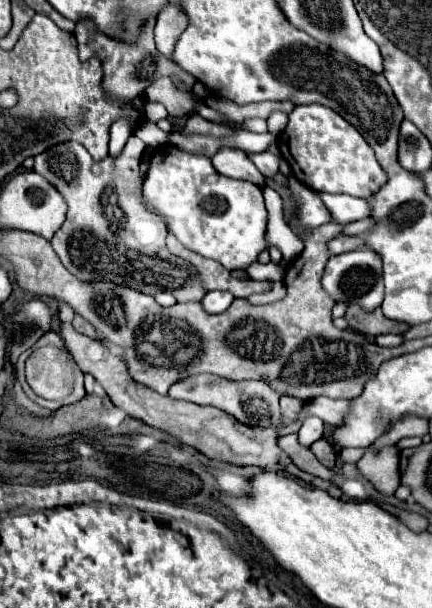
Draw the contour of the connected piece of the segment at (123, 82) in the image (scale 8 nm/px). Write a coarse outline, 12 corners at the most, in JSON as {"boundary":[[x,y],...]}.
{"boundary":[[156,17],[134,42],[73,34],[80,60],[102,60],[104,88],[132,100],[176,66],[154,48]]}

